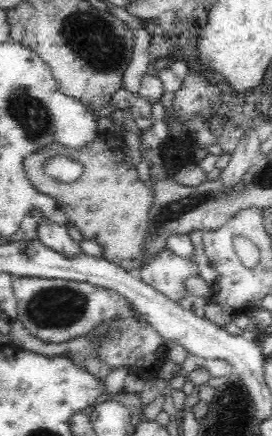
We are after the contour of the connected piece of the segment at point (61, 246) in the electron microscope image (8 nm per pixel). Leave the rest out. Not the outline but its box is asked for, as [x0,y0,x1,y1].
[39,218,85,260]

